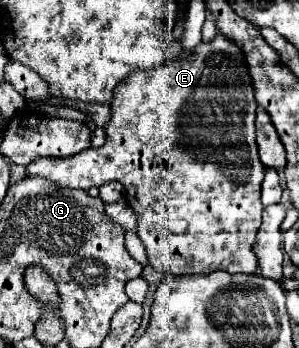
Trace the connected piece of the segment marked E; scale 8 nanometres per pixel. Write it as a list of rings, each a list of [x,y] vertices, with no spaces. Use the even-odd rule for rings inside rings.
[[[217,34],[211,42],[201,42],[199,46],[195,46],[193,50],[185,50],[181,48],[177,52],[175,58],[165,60],[157,70],[149,70],[149,72],[133,72],[129,74],[125,80],[121,80],[121,84],[117,86],[117,92],[113,92],[113,100],[111,100],[111,120],[105,126],[105,144],[101,148],[87,148],[85,152],[79,152],[77,156],[69,156],[69,158],[39,158],[35,160],[31,166],[27,166],[29,176],[43,176],[59,186],[69,186],[69,188],[83,188],[89,190],[91,186],[103,186],[111,180],[121,182],[125,186],[125,194],[127,194],[127,202],[129,206],[135,210],[137,214],[137,234],[145,246],[147,252],[147,260],[153,268],[157,268],[163,274],[205,274],[205,272],[213,272],[213,270],[227,270],[227,272],[245,272],[245,274],[253,274],[259,272],[259,264],[257,264],[257,256],[253,252],[253,244],[255,244],[255,234],[259,232],[259,224],[261,224],[261,212],[263,212],[263,204],[261,204],[261,180],[265,176],[265,166],[259,160],[257,154],[257,144],[255,144],[255,92],[253,92],[253,82],[249,76],[249,68],[245,62],[239,62],[235,58],[235,54],[243,54],[241,48],[237,44],[233,44],[233,40],[229,40],[223,34]],[[185,112],[191,112],[191,118],[185,120]]]

